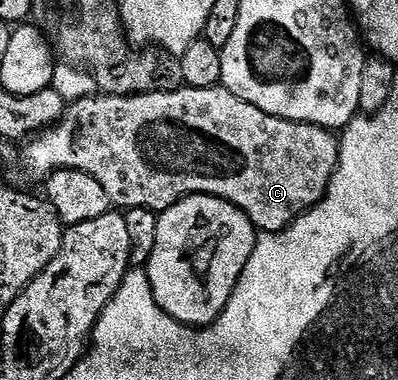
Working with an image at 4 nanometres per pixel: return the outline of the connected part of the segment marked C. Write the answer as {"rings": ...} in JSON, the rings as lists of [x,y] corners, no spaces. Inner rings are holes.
{"rings":[[[183,87],[171,93],[136,93],[129,97],[95,95],[73,102],[57,125],[37,134],[25,146],[22,169],[42,182],[59,169],[86,173],[102,184],[111,206],[122,211],[161,211],[184,197],[207,193],[242,209],[255,230],[280,233],[325,199],[326,188],[338,169],[339,144],[339,138],[329,129],[273,117],[260,111],[260,107],[252,107],[252,103],[244,103],[244,99],[227,89]]]}

